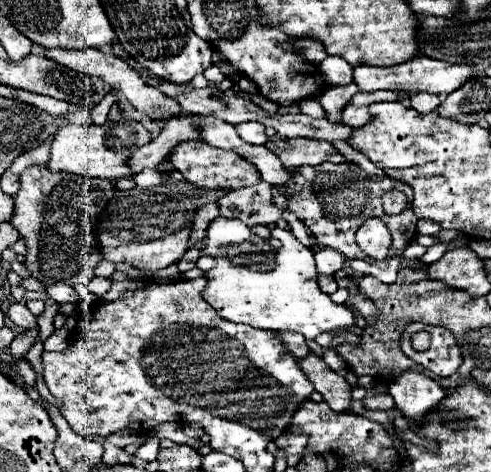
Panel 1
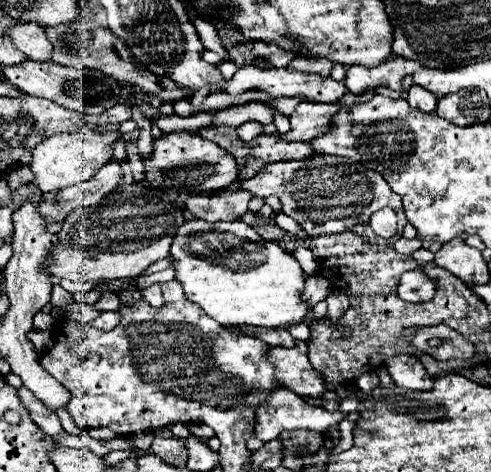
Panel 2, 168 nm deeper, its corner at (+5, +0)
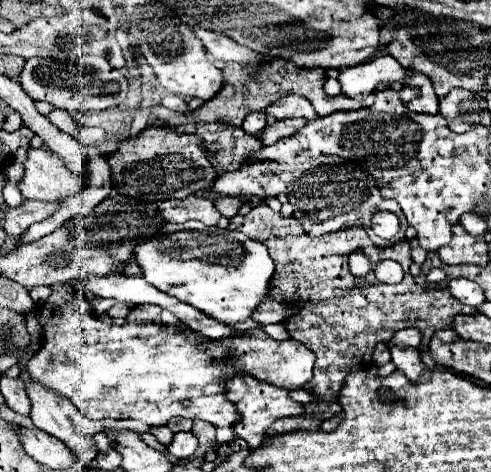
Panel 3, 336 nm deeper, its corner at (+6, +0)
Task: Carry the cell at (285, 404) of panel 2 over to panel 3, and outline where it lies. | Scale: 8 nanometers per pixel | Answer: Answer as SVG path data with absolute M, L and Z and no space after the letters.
M236 375L236 379L228 379L228 399L232 399L232 403L236 403L240 411L240 419L236 423L236 435L244 439L250 445L250 449L256 449L262 445L262 441L266 439L266 429L274 421L284 417L304 415L304 405L292 401L286 389L252 379L250 375Z

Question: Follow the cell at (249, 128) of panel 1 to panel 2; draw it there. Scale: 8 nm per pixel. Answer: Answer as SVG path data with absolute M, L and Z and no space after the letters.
M247 121L247 123L243 123L241 127L237 127L237 135L239 135L243 141L251 141L251 139L255 139L255 137L261 135L261 133L263 133L263 125L257 123L257 121Z

